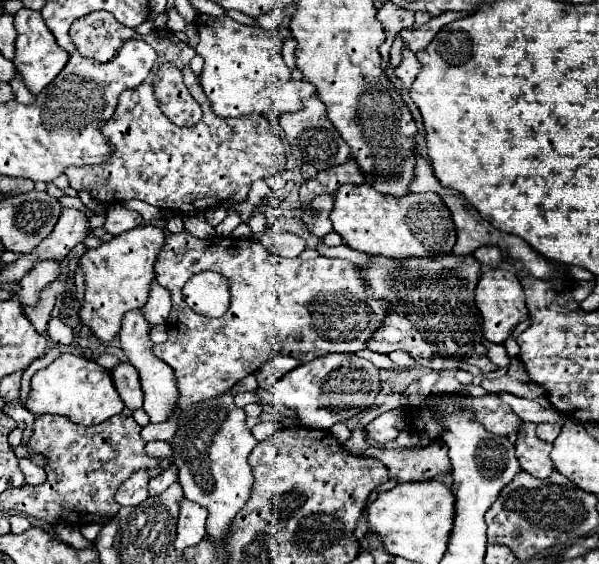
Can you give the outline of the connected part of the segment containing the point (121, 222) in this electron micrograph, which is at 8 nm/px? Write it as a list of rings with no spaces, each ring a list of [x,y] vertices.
[[[112,205],[106,213],[106,231],[112,235],[120,235],[126,233],[138,225],[142,225],[142,215],[136,211],[128,211],[122,205]]]

